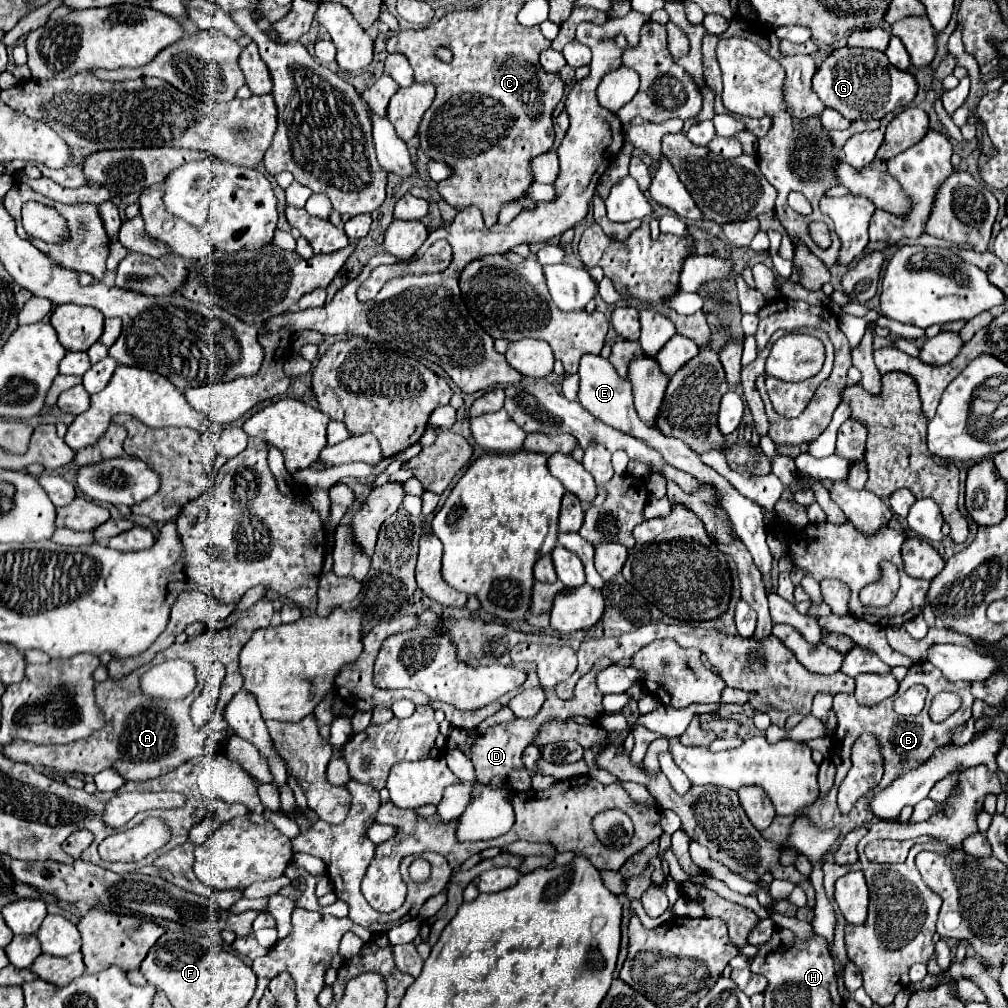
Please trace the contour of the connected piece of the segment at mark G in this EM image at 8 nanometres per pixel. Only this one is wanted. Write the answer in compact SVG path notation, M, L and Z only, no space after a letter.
M836 49L814 75L814 91L826 107L840 111L848 121L882 119L884 115L906 107L918 91L918 83L910 71L900 71L888 63L882 51L872 49Z

